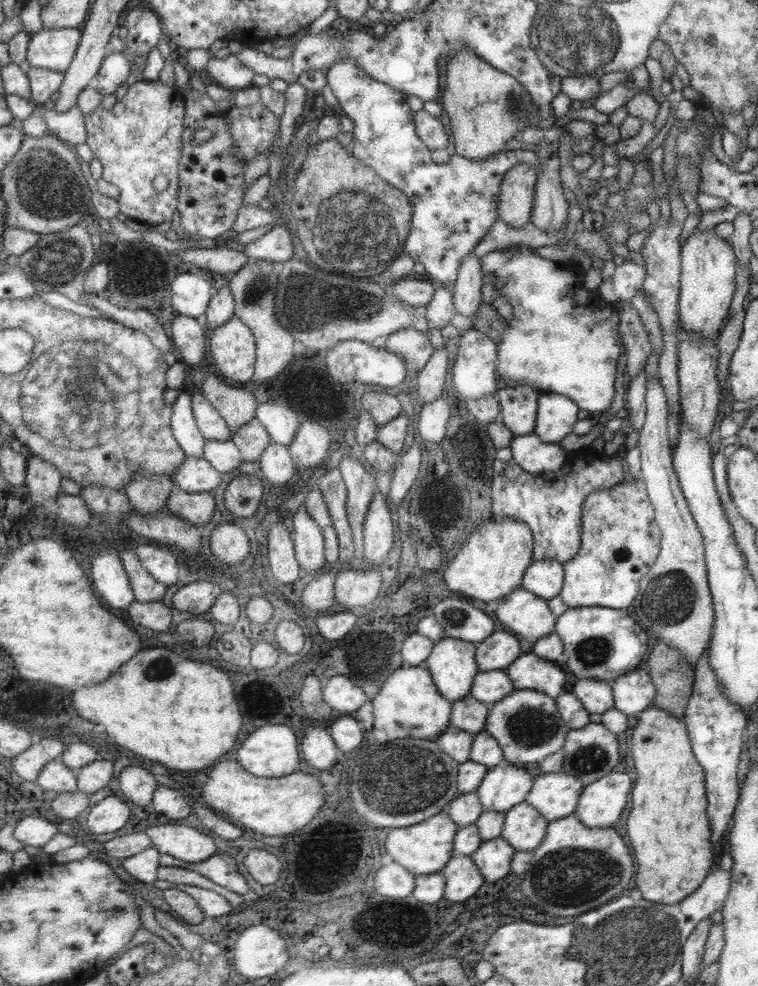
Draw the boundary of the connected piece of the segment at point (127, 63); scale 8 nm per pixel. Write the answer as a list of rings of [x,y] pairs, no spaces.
[[[108,50],[95,76],[95,87],[101,96],[115,92],[132,72],[131,59],[126,53]]]

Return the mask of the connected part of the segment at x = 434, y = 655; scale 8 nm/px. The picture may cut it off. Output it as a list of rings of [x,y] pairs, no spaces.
[[[445,637],[434,642],[423,663],[438,693],[450,703],[470,692],[473,678],[478,674],[474,660],[475,647],[471,642]]]

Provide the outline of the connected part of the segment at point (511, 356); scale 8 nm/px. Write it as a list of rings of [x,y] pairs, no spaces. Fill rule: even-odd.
[[[514,244],[489,252],[479,260],[481,276],[492,277],[495,290],[511,305],[511,319],[496,340],[495,376],[499,389],[509,382],[536,389],[538,392],[557,393],[570,398],[590,416],[605,412],[613,398],[615,366],[621,356],[622,344],[617,341],[615,326],[618,313],[614,306],[604,301],[597,289],[585,289],[585,272],[571,264],[551,262],[538,256],[528,244]]]

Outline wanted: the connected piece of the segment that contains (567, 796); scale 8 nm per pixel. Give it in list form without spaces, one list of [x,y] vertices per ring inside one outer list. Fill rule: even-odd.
[[[565,771],[541,773],[534,777],[524,801],[547,822],[554,821],[574,812],[583,787],[577,777]]]

